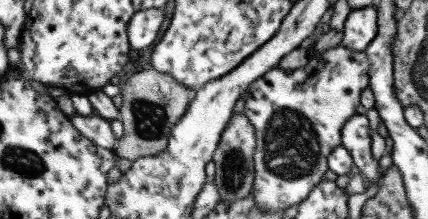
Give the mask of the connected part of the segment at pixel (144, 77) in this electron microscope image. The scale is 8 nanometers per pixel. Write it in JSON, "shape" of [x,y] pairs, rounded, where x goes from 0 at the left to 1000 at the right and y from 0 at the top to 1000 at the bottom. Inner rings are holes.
{"shape":[[[343,301],[318,329],[285,397],[287,484],[278,502],[290,571],[290,612],[269,667],[276,721],[315,735],[320,721],[374,703],[393,667],[402,575],[428,539],[451,443],[449,411],[428,393],[397,338],[367,329]]]}

